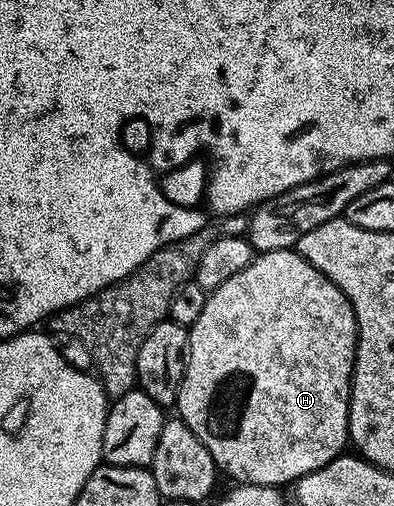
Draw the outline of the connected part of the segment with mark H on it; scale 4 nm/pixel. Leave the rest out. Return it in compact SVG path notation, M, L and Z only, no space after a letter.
M292 248L253 255L246 270L238 270L234 278L226 278L222 286L208 292L206 306L198 314L198 322L188 328L188 361L184 367L184 377L176 395L175 411L179 419L210 450L217 469L233 476L240 484L266 484L269 486L295 485L297 480L341 455L349 447L348 400L352 396L352 367L356 364L356 315L342 290L326 274L322 274L306 258Z

